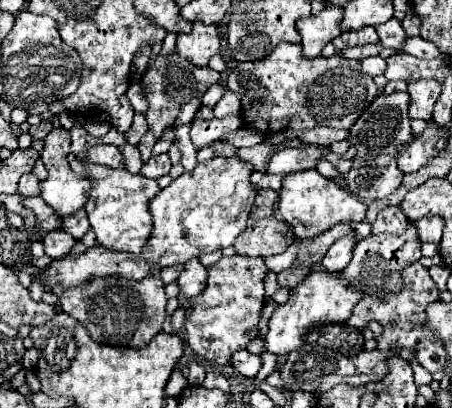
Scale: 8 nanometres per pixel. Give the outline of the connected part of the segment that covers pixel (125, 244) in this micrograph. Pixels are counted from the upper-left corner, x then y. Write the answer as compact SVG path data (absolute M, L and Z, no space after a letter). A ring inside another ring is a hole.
M74 159L70 165L76 173L82 173L94 181L94 191L90 191L86 213L90 219L90 227L96 233L96 243L116 251L140 253L152 233L152 215L148 209L148 201L160 191L160 187L156 189L156 179L134 175L128 169L84 165L84 161L80 159Z

